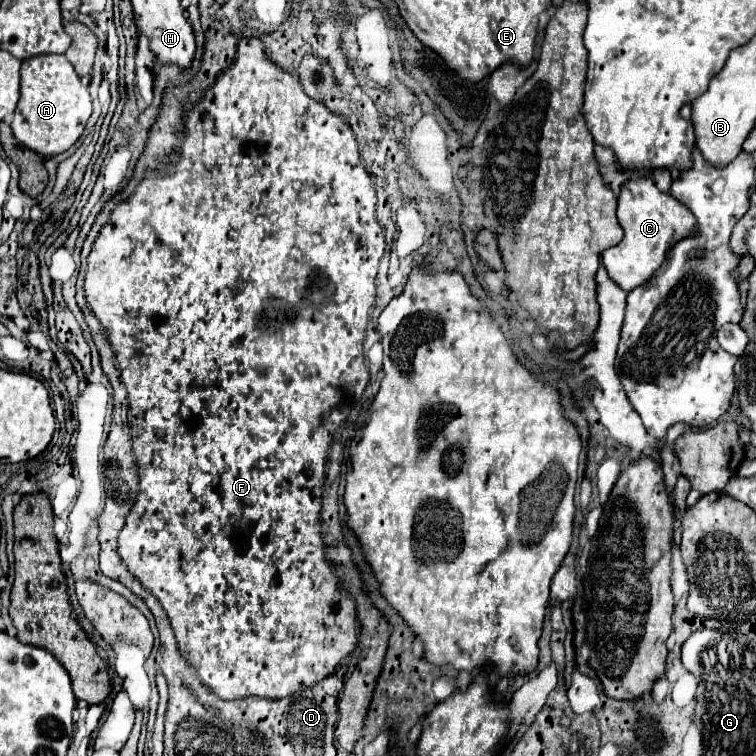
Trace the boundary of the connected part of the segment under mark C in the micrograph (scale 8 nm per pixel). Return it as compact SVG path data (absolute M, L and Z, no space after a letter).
M648 176L630 180L622 186L618 198L618 222L624 230L624 238L620 244L602 252L602 264L606 266L610 280L614 280L624 292L646 284L664 262L668 248L698 232L694 214L670 194L660 192Z

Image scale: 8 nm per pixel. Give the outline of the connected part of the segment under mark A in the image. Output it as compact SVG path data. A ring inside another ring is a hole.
M42 54L28 58L20 69L20 100L12 120L12 132L28 150L44 158L62 154L74 146L82 136L84 126L92 114L92 100L88 88L82 86L74 66L62 54Z

